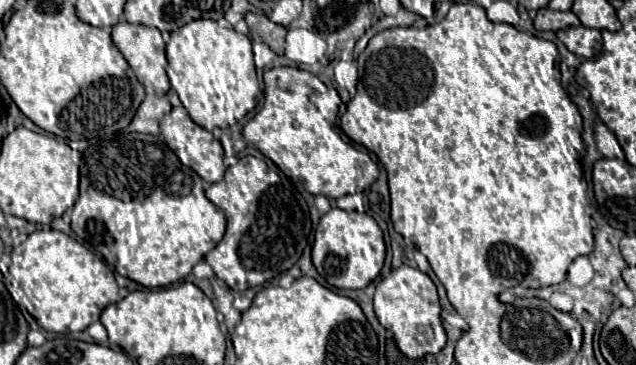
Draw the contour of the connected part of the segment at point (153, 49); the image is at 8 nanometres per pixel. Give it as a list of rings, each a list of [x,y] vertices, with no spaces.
[[[119,22],[113,26],[113,42],[121,50],[121,54],[129,62],[129,66],[133,68],[137,80],[145,88],[153,88],[155,96],[165,96],[169,92],[171,84],[165,71],[167,66],[166,42],[157,28]]]

